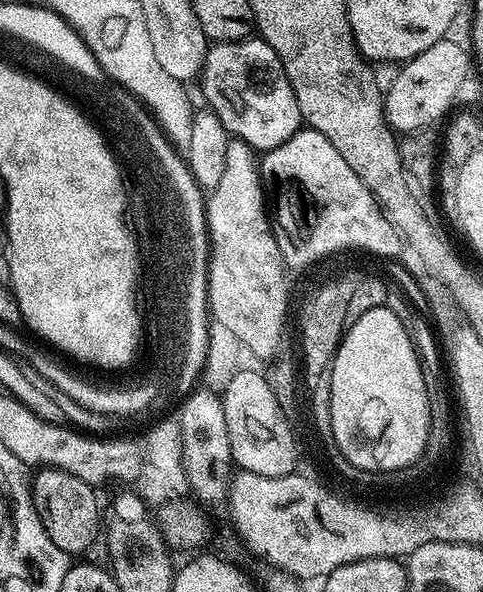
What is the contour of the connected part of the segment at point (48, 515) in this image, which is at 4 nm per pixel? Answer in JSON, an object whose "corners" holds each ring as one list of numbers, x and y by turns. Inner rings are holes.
{"corners":[[45,468,35,475,36,479,31,482,31,495,49,539,65,551,88,548,95,541,100,529,100,511,95,488,57,469]]}

